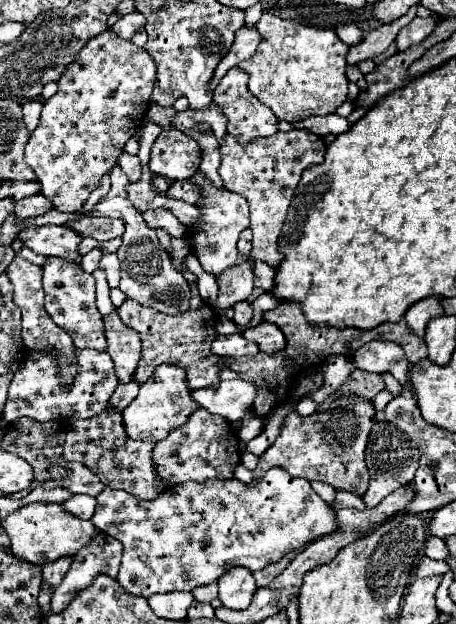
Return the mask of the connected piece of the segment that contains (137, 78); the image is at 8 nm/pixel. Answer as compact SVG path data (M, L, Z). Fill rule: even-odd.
M112 30L92 38L88 46L80 52L80 58L68 66L64 78L58 80L58 94L44 102L40 126L32 132L26 144L26 162L36 172L38 182L42 184L44 196L54 204L60 212L76 212L84 206L88 194L98 186L100 178L108 174L118 156L124 150L124 144L136 134L142 126L148 106L150 94L156 80L156 66L146 50L134 46L130 40L122 40Z

